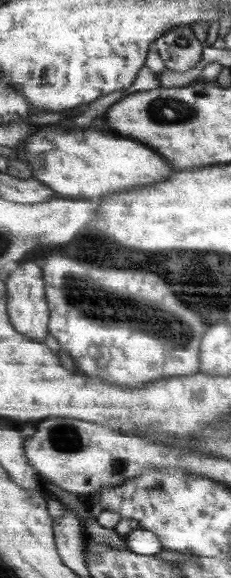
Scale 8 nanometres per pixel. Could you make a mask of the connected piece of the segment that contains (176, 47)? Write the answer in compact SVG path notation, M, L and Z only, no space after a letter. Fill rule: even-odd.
M190 25L172 28L154 40L152 48L163 57L169 70L189 72L197 68L203 58L203 41L197 40Z

